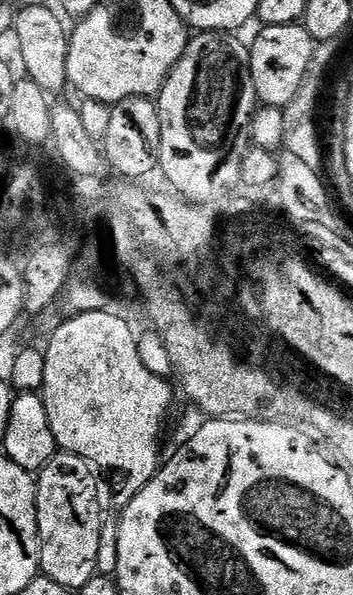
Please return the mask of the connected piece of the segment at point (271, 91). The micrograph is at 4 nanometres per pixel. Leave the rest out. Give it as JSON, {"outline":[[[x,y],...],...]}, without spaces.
{"outline":[[[304,24],[267,25],[258,41],[249,49],[251,59],[251,79],[255,79],[257,100],[262,106],[284,107],[296,99],[307,67],[310,66],[315,42]]]}

